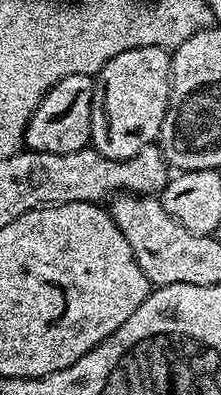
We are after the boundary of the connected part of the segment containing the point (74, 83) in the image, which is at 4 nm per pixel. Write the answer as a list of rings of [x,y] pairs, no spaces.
[[[76,74],[59,80],[43,96],[39,108],[31,116],[25,129],[24,145],[41,154],[66,154],[86,149],[93,137],[91,112],[95,105],[95,78],[91,74]]]

